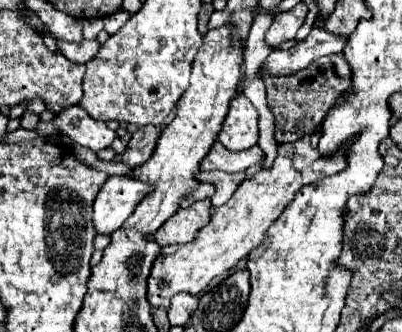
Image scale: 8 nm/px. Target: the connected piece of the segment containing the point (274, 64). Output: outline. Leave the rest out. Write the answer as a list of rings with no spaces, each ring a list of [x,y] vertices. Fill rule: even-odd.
[[[312,27],[310,35],[304,41],[296,43],[292,49],[288,51],[274,49],[262,67],[266,67],[272,75],[288,75],[308,67],[314,59],[322,55],[342,53],[346,43],[348,43],[346,35],[334,35],[330,31],[326,33],[320,27]]]

